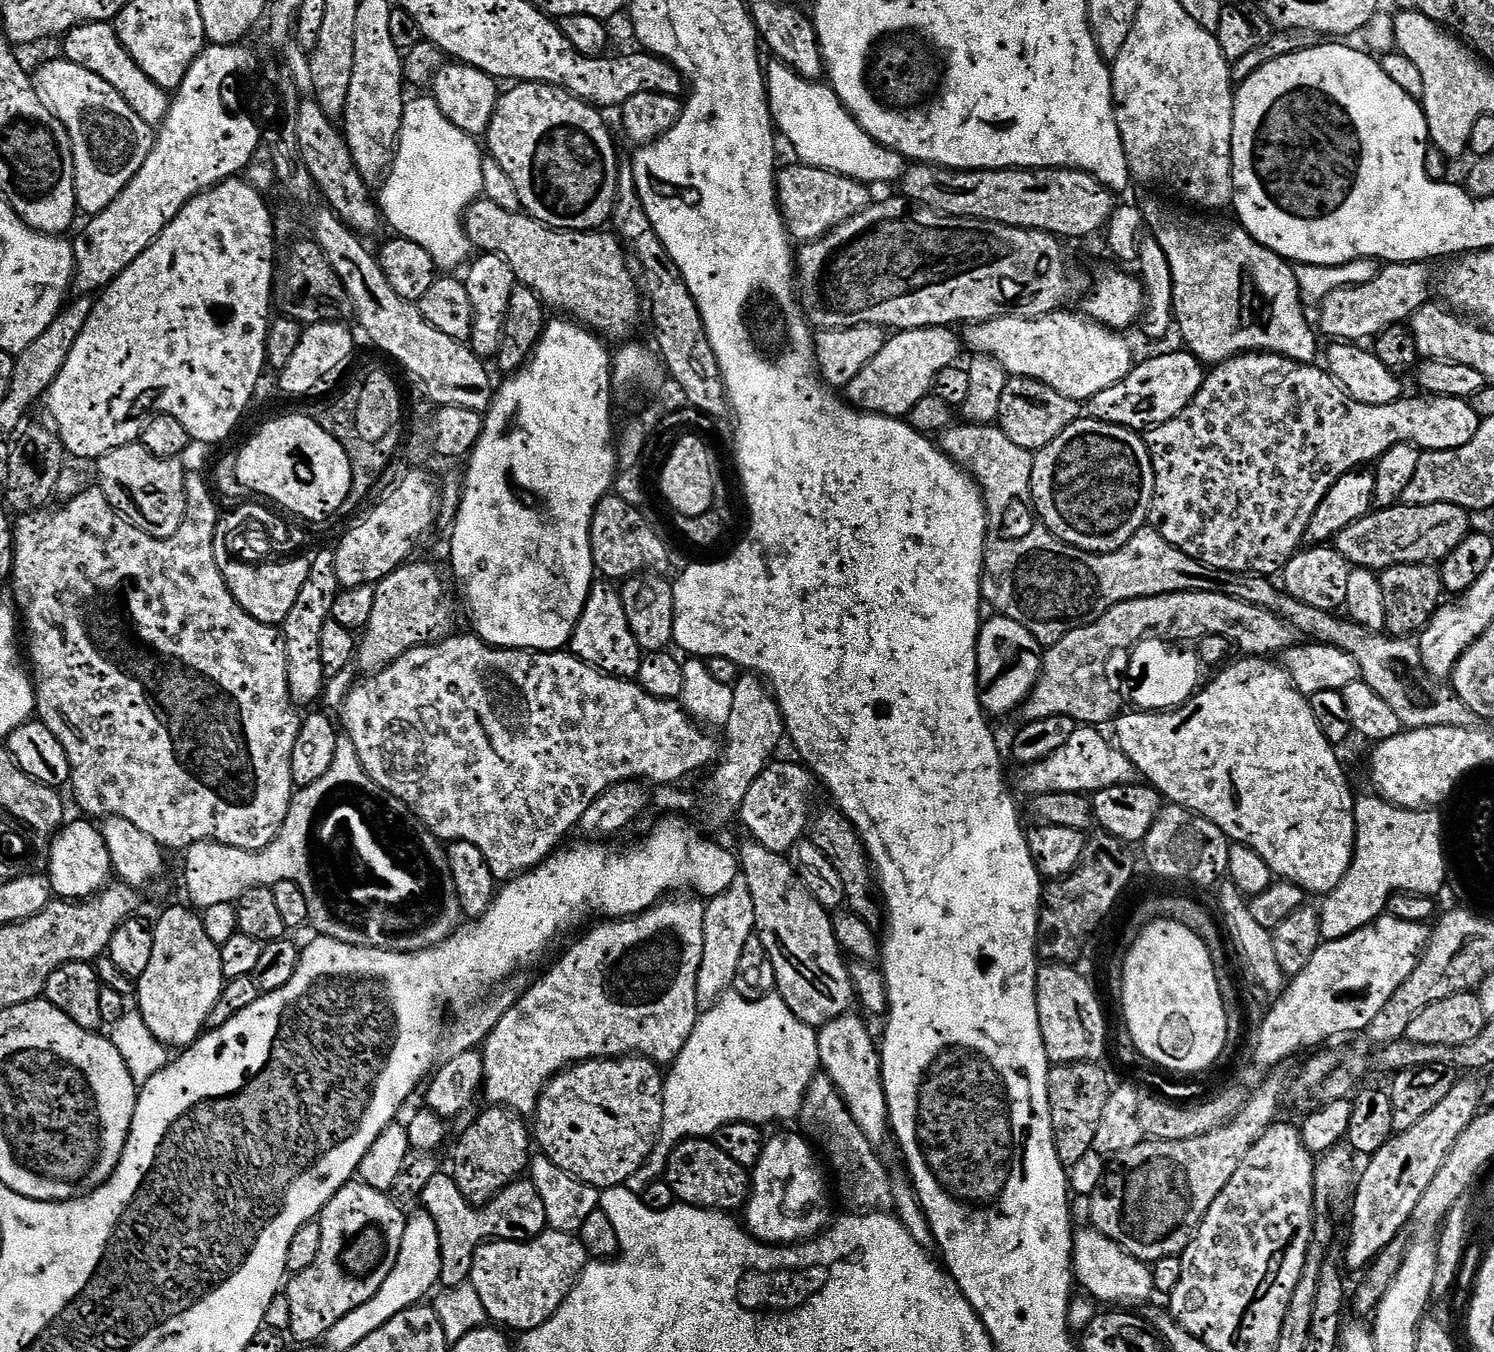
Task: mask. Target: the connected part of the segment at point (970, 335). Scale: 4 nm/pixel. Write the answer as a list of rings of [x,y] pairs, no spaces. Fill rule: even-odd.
[[[1057,310],[1031,320],[1021,316],[999,316],[965,327],[962,340],[981,356],[993,356],[1009,377],[1021,376],[1042,382],[1071,400],[1086,402],[1102,390],[1126,378],[1134,367],[1132,348],[1119,331],[1105,328],[1083,315]]]

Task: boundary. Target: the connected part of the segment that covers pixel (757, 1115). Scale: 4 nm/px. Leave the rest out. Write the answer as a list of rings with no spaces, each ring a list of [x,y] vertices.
[[[734,990],[725,992],[714,1007],[699,1013],[694,1030],[666,1072],[662,1130],[656,1148],[647,1162],[633,1174],[626,1187],[637,1194],[664,1175],[670,1154],[684,1140],[715,1137],[717,1130],[730,1122],[746,1122],[767,1126],[771,1120],[795,1121],[802,1110],[806,1090],[821,1071],[818,1054],[818,1032],[802,1022],[786,1006],[779,994],[761,1000],[747,1000]]]

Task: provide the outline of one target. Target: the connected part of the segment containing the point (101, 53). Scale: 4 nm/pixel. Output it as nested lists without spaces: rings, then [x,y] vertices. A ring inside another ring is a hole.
[[[77,23],[69,32],[64,33],[62,43],[64,43],[63,59],[74,62],[78,66],[98,74],[98,78],[110,82],[110,86],[114,86],[114,90],[118,90],[118,94],[122,94],[122,98],[128,103],[130,110],[134,110],[134,114],[138,114],[138,118],[142,118],[142,122],[146,122],[150,126],[159,126],[164,123],[170,103],[169,93],[156,85],[141,70],[138,62],[134,62],[134,58],[130,58],[130,54],[117,38],[116,29],[111,23]]]

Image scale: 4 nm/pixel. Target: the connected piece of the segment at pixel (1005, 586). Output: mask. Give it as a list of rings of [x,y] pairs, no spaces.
[[[953,423],[952,427],[939,433],[938,447],[975,480],[984,498],[984,507],[988,514],[988,533],[984,543],[984,574],[980,577],[980,595],[983,603],[987,607],[989,604],[990,607],[996,608],[992,610],[999,615],[1021,624],[1032,637],[1044,636],[1044,640],[1054,640],[1058,643],[1063,636],[1070,634],[1070,630],[1102,618],[1102,614],[1109,612],[1115,604],[1137,600],[1143,596],[1161,596],[1171,592],[1221,592],[1233,596],[1235,600],[1270,610],[1309,641],[1333,644],[1338,650],[1350,654],[1350,658],[1358,662],[1364,683],[1394,709],[1394,714],[1398,714],[1405,729],[1434,726],[1471,728],[1477,723],[1478,718],[1470,710],[1470,706],[1462,702],[1451,683],[1436,680],[1428,673],[1420,653],[1420,645],[1415,639],[1372,632],[1369,628],[1356,624],[1351,618],[1339,620],[1336,612],[1306,606],[1277,585],[1276,589],[1268,581],[1271,579],[1267,575],[1245,575],[1243,572],[1223,572],[1217,568],[1208,568],[1202,562],[1190,558],[1182,550],[1170,546],[1170,542],[1166,542],[1166,538],[1162,538],[1162,534],[1158,534],[1151,526],[1139,528],[1130,538],[1130,542],[1126,542],[1126,546],[1122,546],[1116,552],[1083,552],[1081,548],[1075,548],[1056,539],[1051,530],[1041,522],[1035,508],[1032,507],[1035,455],[1010,441],[999,426]]]

